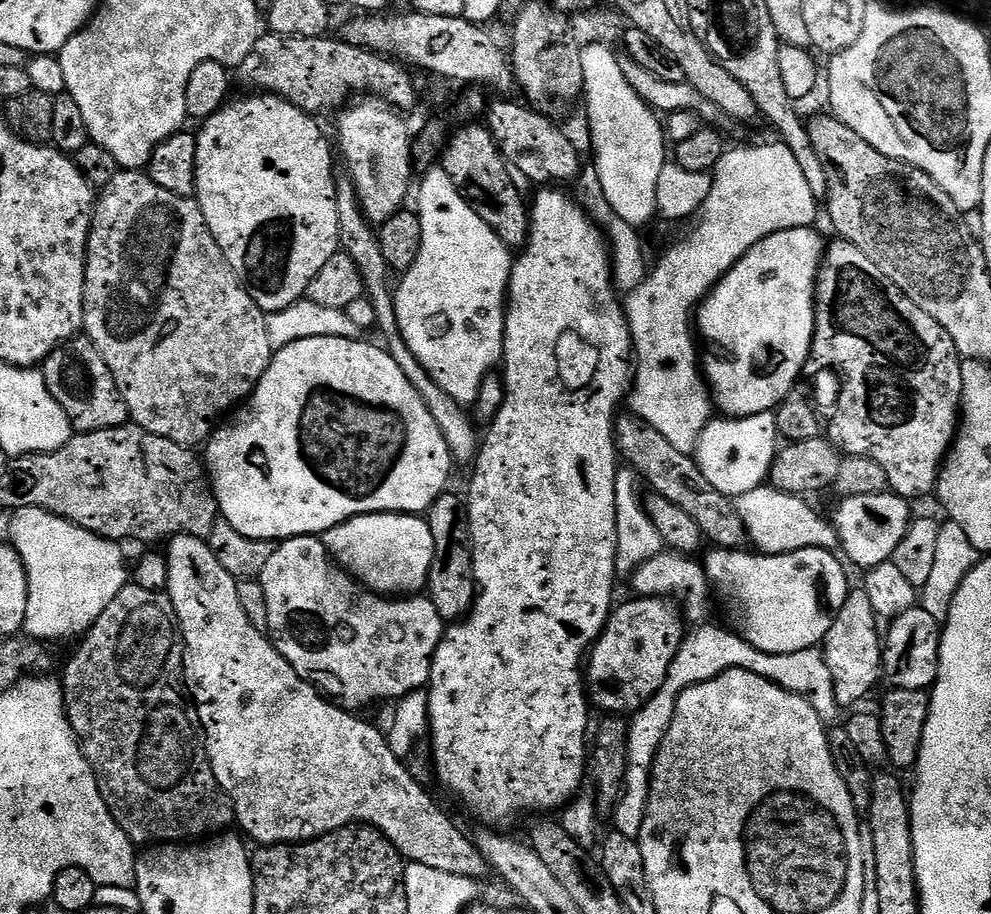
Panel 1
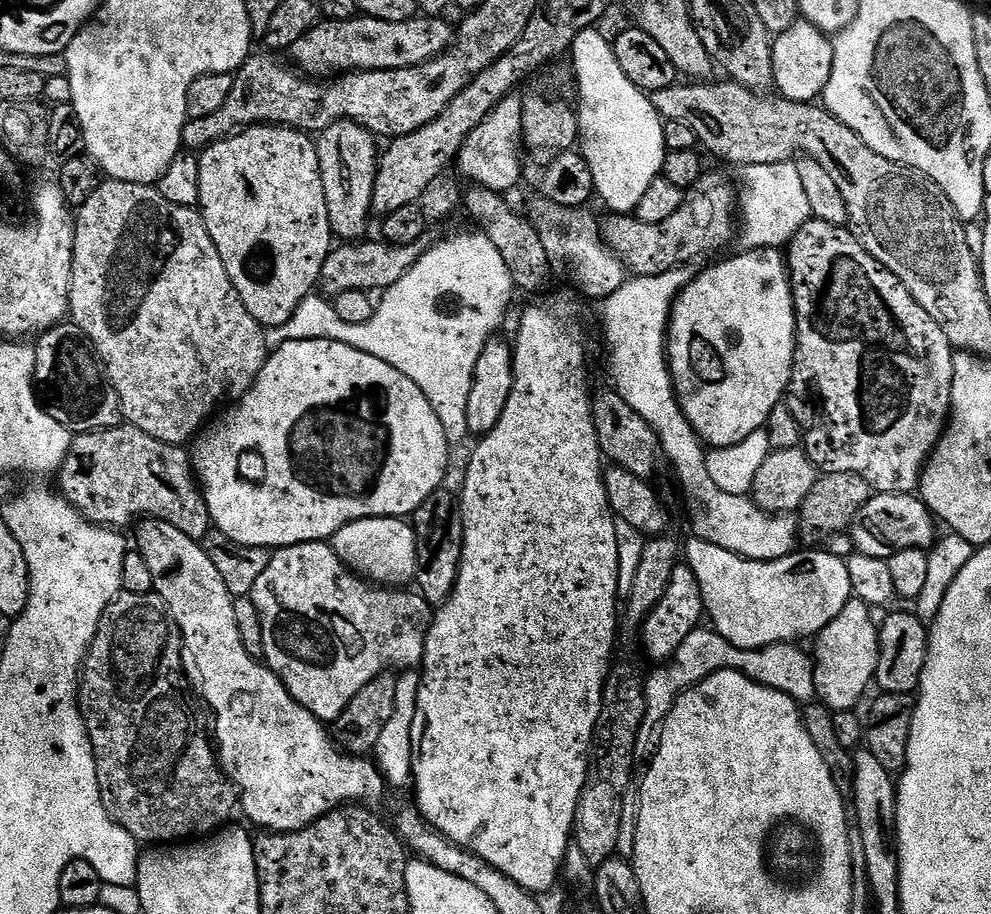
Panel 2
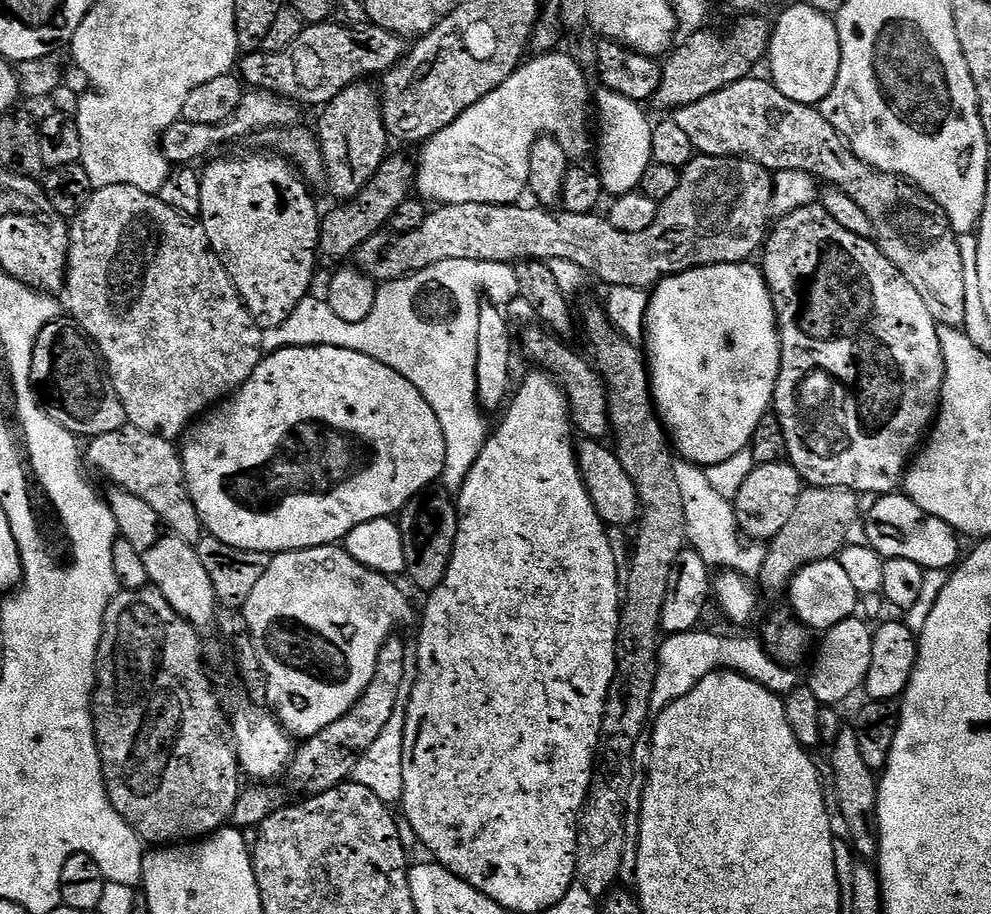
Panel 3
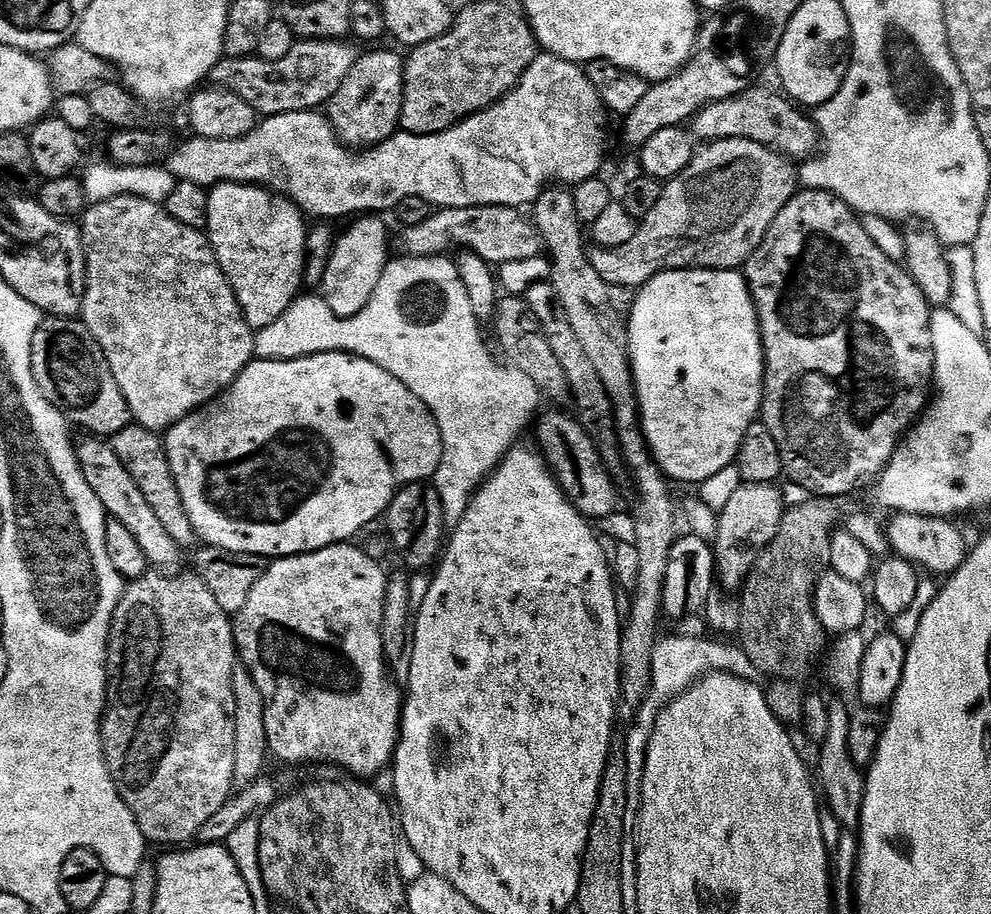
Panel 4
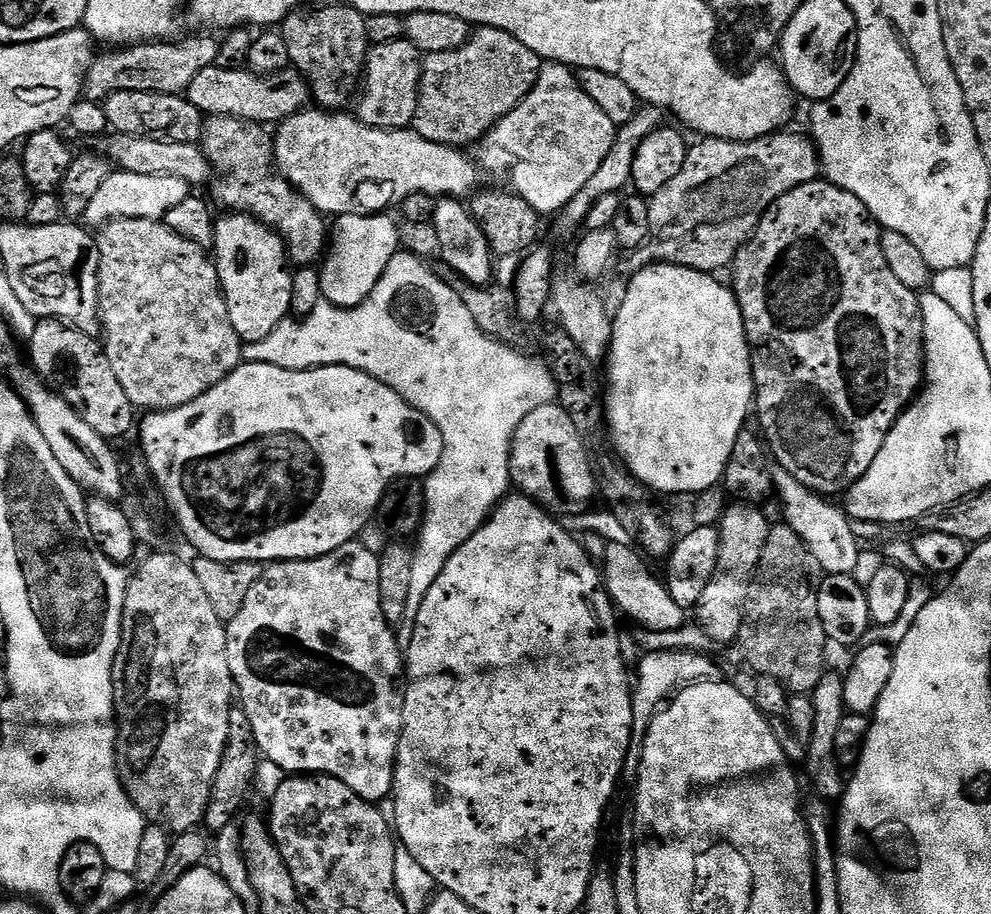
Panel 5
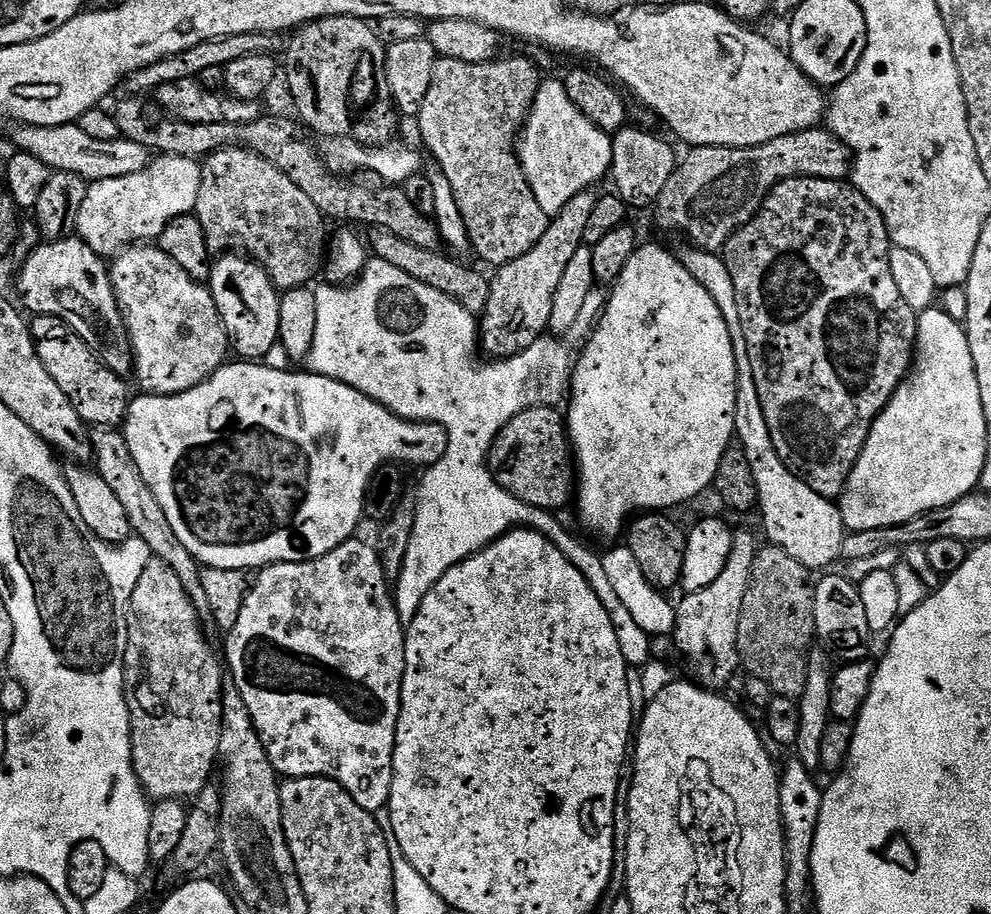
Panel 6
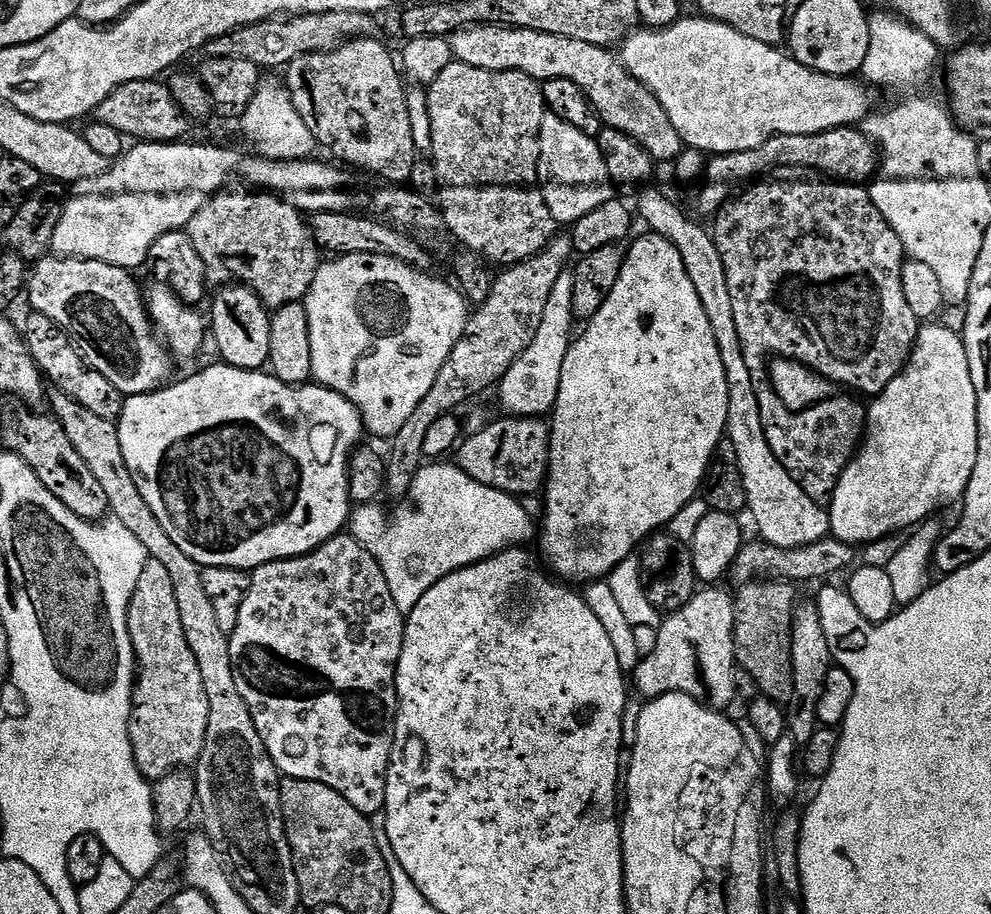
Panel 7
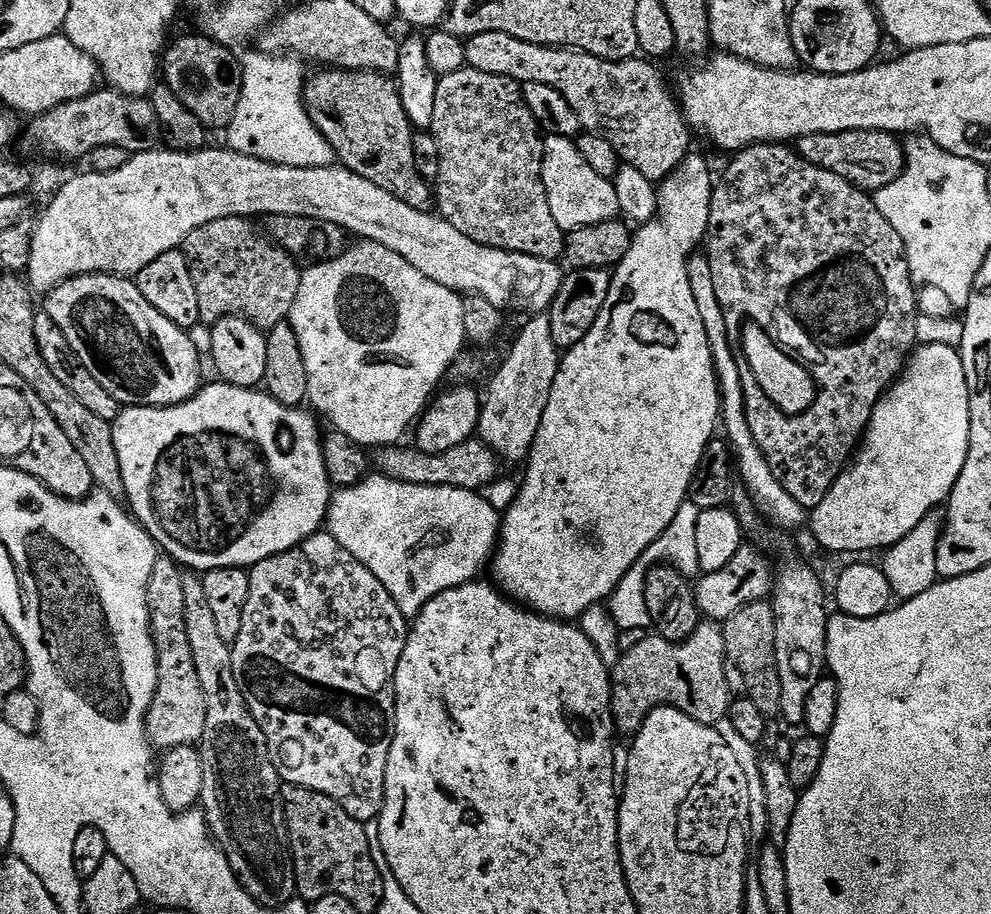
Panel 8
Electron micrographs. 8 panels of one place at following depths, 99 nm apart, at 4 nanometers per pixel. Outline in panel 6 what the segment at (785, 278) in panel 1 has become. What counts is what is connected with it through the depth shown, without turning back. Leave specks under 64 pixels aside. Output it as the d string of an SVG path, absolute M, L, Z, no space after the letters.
M656 244L637 247L635 254L626 262L620 279L615 281L611 289L608 303L593 327L592 334L584 345L572 369L570 381L570 400L572 405L566 411L568 437L572 442L574 463L578 469L578 487L574 492L574 508L580 511L580 520L592 532L601 532L606 539L612 540L625 531L626 525L637 514L645 512L664 512L676 508L679 504L688 504L695 496L713 487L718 474L718 462L722 462L722 454L726 454L728 445L733 443L736 435L734 426L734 410L738 398L738 370L734 358L734 342L730 338L730 330L726 326L726 318L722 310L718 310L718 302L710 298L706 286L686 270L675 251L667 252Z

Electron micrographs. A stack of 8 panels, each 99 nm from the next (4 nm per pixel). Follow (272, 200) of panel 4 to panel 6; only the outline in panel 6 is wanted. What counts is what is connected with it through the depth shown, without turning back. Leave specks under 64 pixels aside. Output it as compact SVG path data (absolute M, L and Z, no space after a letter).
M224 254L212 265L210 281L212 297L218 306L218 314L226 326L228 342L233 353L241 361L260 362L277 347L280 338L280 297L268 269L248 254Z

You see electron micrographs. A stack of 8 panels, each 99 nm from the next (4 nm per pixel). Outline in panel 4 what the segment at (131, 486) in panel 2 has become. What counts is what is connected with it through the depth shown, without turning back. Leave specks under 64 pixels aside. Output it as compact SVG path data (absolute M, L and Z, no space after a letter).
M129 426L123 428L117 436L111 437L110 443L118 458L126 466L130 478L138 482L146 502L154 506L154 514L158 514L162 526L166 528L166 534L174 538L174 542L181 550L195 549L198 537L190 522L190 516L186 514L186 506L182 506L182 494L178 494L178 486L172 477L163 439L157 433L151 432L149 428Z

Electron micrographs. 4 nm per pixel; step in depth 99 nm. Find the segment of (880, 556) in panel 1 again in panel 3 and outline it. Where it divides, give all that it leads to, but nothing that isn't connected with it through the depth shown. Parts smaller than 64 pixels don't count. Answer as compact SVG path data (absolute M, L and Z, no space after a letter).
M884 494L880 500L863 517L864 536L867 547L872 548L885 560L906 558L906 562L918 562L925 570L952 570L961 559L961 537L942 518L934 518L934 514L926 514L922 506L918 506L903 494Z

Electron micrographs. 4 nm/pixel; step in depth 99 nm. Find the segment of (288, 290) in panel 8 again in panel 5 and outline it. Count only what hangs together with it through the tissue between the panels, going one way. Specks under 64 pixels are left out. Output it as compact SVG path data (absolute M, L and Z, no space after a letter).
M209 116L204 122L202 147L204 155L208 157L208 163L219 172L211 185L211 199L217 205L220 203L228 212L242 212L252 216L279 233L286 241L288 259L293 265L312 266L317 263L316 259L319 261L325 255L326 241L330 236L329 225L324 225L325 217L304 195L274 171L274 136L265 125L233 116Z

